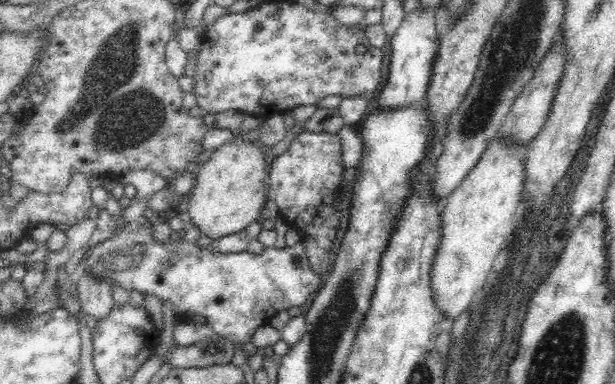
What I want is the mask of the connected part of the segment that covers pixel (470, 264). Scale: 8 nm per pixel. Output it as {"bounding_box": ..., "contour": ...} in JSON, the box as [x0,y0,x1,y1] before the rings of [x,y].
{"bounding_box":[430,33,565,320],"contour":[[[559,33],[541,66],[535,70],[535,76],[515,99],[497,137],[487,145],[479,162],[443,203],[440,211],[441,235],[431,266],[430,281],[435,305],[449,319],[455,320],[475,302],[516,227],[525,180],[523,156],[527,144],[539,134],[547,121],[563,77],[565,54],[563,35]]]}

